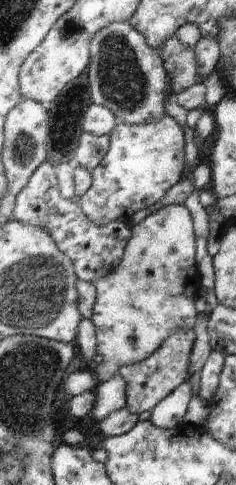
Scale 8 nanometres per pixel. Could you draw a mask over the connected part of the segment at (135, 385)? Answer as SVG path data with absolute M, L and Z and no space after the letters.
M181 328L176 334L170 336L152 354L140 363L120 367L118 373L126 384L127 397L126 409L133 414L152 411L164 397L168 397L176 387L182 385L188 379L188 367L190 367L190 354L195 342L193 329Z

